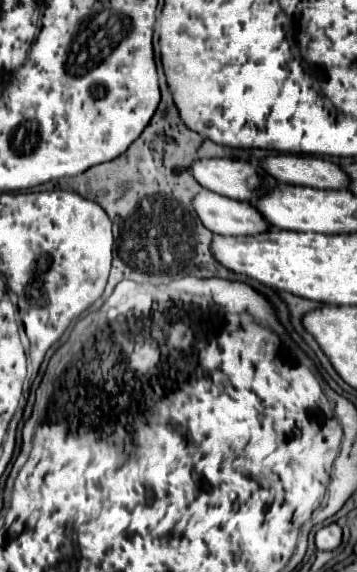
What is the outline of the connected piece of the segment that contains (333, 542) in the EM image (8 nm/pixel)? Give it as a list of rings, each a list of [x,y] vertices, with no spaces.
[[[337,524],[323,526],[315,534],[315,546],[319,550],[335,550],[341,544],[341,528]]]

